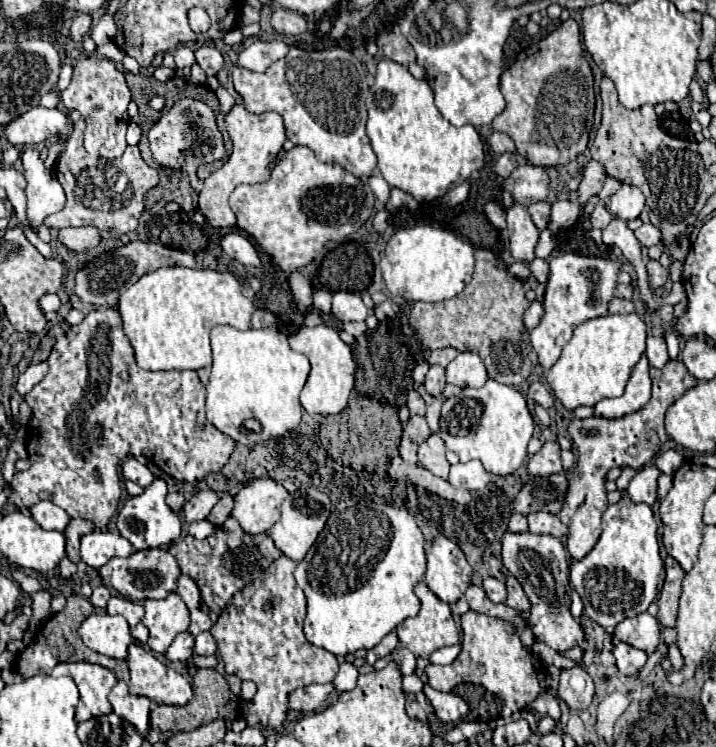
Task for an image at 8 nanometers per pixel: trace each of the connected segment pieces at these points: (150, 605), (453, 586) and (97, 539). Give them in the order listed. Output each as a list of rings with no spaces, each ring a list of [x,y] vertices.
[[[176,592],[162,600],[146,600],[144,610],[146,616],[142,622],[150,630],[148,646],[158,654],[162,654],[172,644],[178,632],[184,632],[190,626],[188,606]]]
[[[438,534],[428,552],[424,582],[446,604],[454,604],[472,582],[472,568],[456,542]]]
[[[92,530],[90,534],[82,536],[82,546],[80,546],[80,554],[82,560],[92,566],[92,568],[100,568],[104,566],[110,558],[120,556],[120,558],[128,558],[132,556],[136,550],[134,546],[122,538],[120,534],[112,534],[112,532],[102,532],[102,530]]]

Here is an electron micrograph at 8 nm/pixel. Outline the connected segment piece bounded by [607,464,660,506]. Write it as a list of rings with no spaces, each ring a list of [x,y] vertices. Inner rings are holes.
[[[646,464],[634,476],[634,480],[628,484],[628,488],[624,492],[620,492],[620,490],[608,492],[608,504],[616,504],[620,500],[620,496],[630,496],[634,502],[646,502],[652,506],[658,500],[658,476],[660,476],[660,470],[654,464]]]

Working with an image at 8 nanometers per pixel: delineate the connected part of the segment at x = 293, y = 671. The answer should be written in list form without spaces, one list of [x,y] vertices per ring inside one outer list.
[[[280,556],[278,560],[274,560],[274,564],[268,566],[256,580],[252,580],[250,584],[246,584],[242,590],[238,590],[232,596],[230,606],[222,610],[222,614],[218,616],[210,630],[217,644],[215,656],[223,662],[226,674],[234,674],[242,680],[252,680],[258,686],[258,692],[250,702],[250,712],[244,718],[248,726],[254,726],[256,722],[260,722],[262,726],[272,726],[272,728],[280,726],[288,712],[288,694],[294,688],[302,688],[314,682],[318,684],[332,682],[338,672],[336,656],[310,644],[304,638],[302,620],[306,616],[306,596],[296,586],[294,568],[296,568],[296,562],[290,560],[288,556]]]

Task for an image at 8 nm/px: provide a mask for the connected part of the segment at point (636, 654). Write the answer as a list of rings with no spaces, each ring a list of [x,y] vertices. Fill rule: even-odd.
[[[616,642],[614,646],[614,658],[616,658],[616,666],[624,676],[638,676],[638,672],[644,668],[648,654],[632,648],[630,644],[624,642]]]

